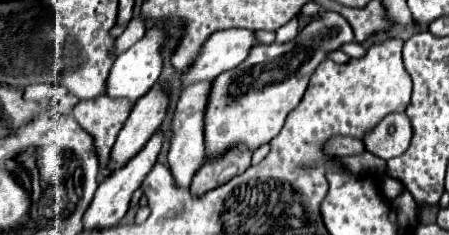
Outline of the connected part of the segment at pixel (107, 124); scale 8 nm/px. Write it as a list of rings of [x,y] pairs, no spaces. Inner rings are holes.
[[[98,96],[92,100],[80,100],[74,106],[74,118],[82,124],[82,128],[86,128],[86,132],[94,132],[102,176],[108,176],[106,164],[110,158],[110,150],[128,114],[130,114],[130,104],[126,104],[124,100],[116,104],[116,100],[110,100],[106,96]]]

